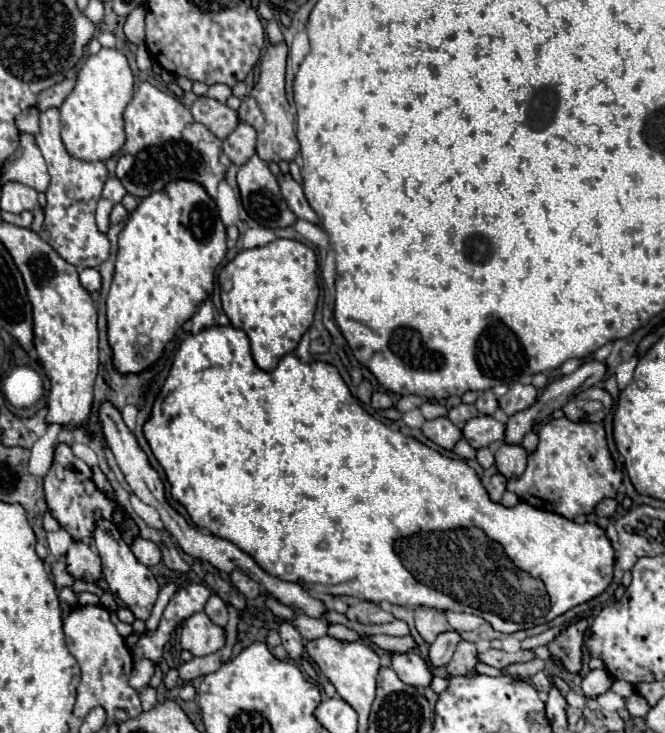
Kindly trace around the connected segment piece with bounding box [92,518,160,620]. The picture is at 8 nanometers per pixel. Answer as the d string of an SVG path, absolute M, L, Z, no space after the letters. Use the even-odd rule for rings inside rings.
M100 518L96 522L96 530L94 530L92 540L94 540L94 546L96 546L98 554L100 554L100 558L102 558L102 574L104 574L104 578L108 582L110 592L120 600L120 604L130 608L136 618L148 620L148 616L152 612L152 606L154 606L154 602L158 598L158 590L160 590L160 586L158 586L156 578L152 576L152 572L144 564L140 564L136 560L136 556L132 554L130 546L124 542L118 526L112 520Z

